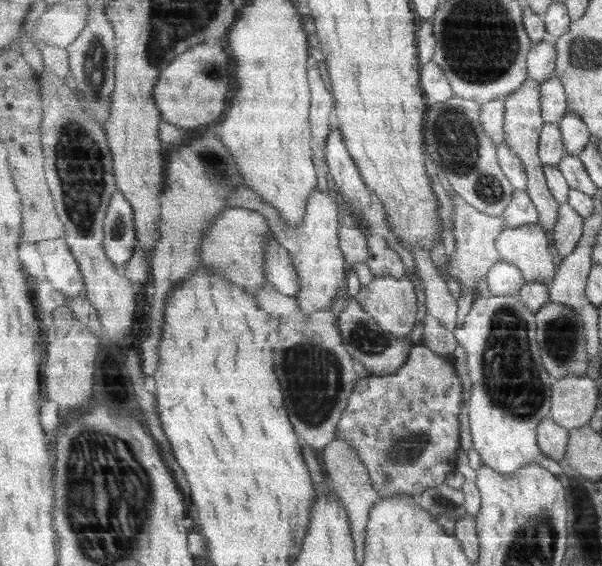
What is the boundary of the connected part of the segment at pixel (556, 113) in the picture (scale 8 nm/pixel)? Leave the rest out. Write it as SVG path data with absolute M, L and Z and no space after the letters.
M557 76L542 84L541 104L544 123L547 124L560 124L569 113L568 96L563 81Z

